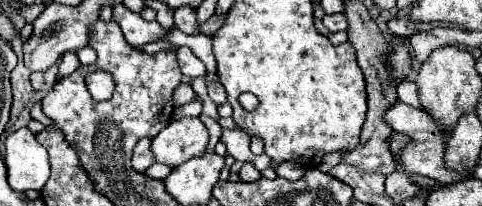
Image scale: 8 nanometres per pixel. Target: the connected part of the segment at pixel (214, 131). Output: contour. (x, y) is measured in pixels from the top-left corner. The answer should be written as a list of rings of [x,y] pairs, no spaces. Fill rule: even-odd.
[[[201,114],[199,118],[204,123],[209,132],[209,144],[206,148],[206,152],[212,153],[214,152],[216,143],[220,141],[223,130],[219,123],[211,117]]]

